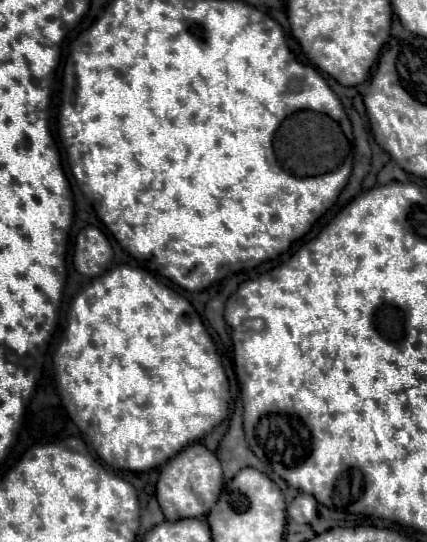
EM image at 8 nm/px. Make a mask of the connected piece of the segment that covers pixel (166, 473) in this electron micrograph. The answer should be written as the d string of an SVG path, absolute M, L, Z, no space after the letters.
M190 444L186 446L176 458L168 460L158 476L156 482L156 498L166 516L166 520L180 520L180 518L202 518L208 510L216 504L216 498L222 490L222 466L220 460L204 446L204 444Z

